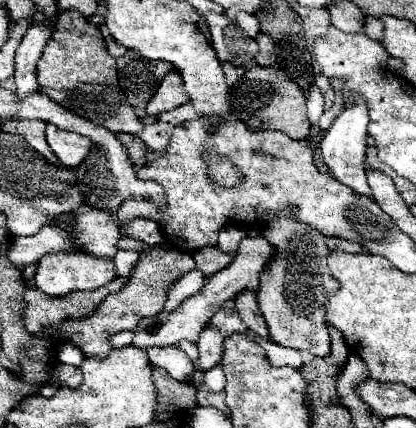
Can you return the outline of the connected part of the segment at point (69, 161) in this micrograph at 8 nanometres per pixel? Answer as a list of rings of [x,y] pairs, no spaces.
[[[47,124],[45,130],[47,144],[53,150],[53,154],[59,158],[59,162],[67,168],[75,168],[83,162],[83,158],[89,154],[89,138],[83,138],[81,134],[61,130],[53,124]]]

